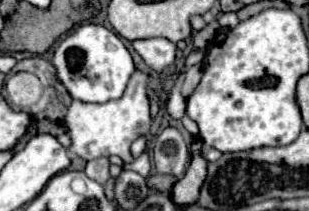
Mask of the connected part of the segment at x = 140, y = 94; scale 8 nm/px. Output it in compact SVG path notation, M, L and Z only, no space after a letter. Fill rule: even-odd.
M134 71L124 97L120 97L118 101L108 101L102 105L72 101L66 111L66 117L64 117L64 125L68 129L66 133L72 139L72 145L68 151L76 153L78 157L82 157L86 161L98 159L98 157L108 157L108 155L118 155L124 163L132 163L134 157L132 157L130 145L138 137L146 135L152 125L150 101L146 97L146 89L148 89L146 81L148 81L148 77L142 71Z

